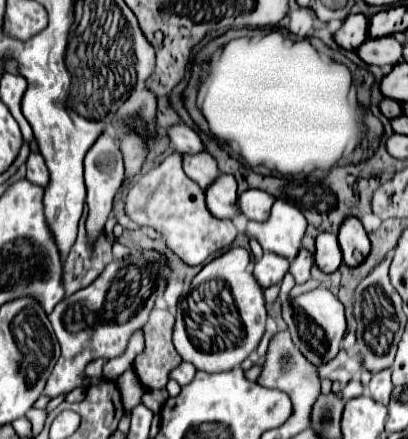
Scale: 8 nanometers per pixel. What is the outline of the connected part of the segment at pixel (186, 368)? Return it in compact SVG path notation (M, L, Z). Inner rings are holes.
M181 363L177 369L173 369L171 371L171 379L175 379L179 385L187 385L193 377L195 377L195 365L191 365L191 363Z

